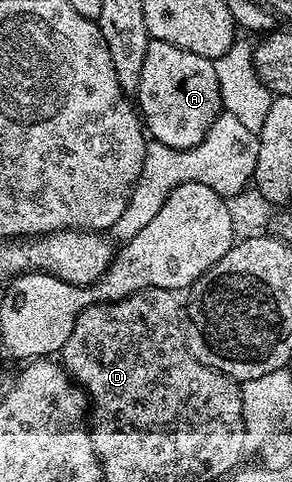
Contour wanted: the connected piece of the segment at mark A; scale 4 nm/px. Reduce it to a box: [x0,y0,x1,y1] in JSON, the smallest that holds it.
[135,40,223,149]

